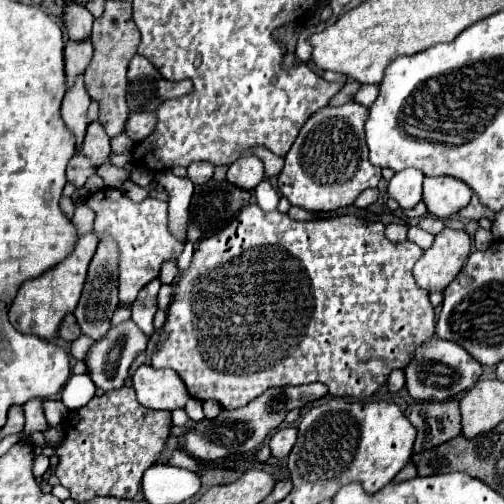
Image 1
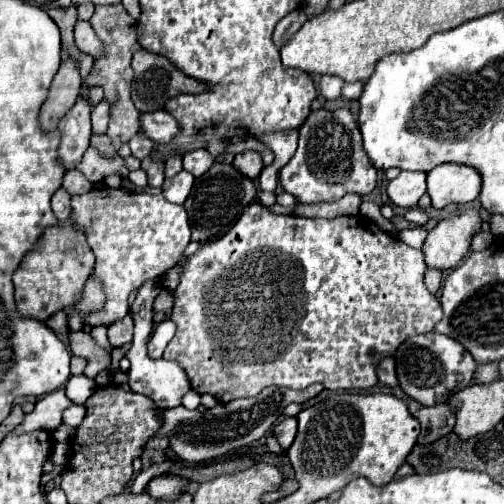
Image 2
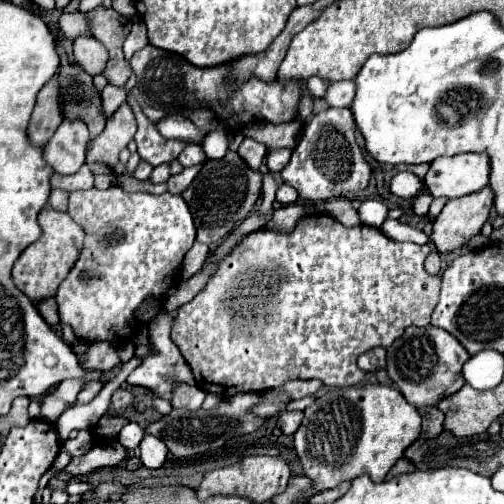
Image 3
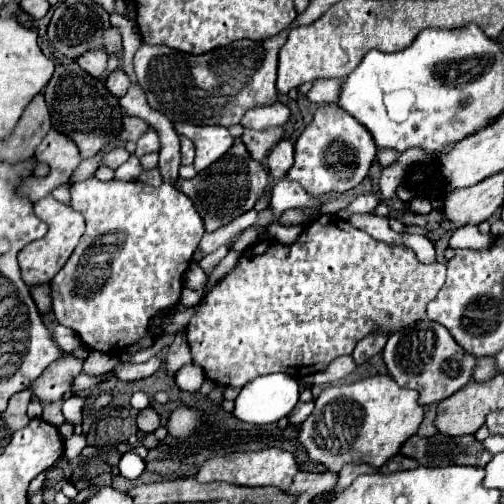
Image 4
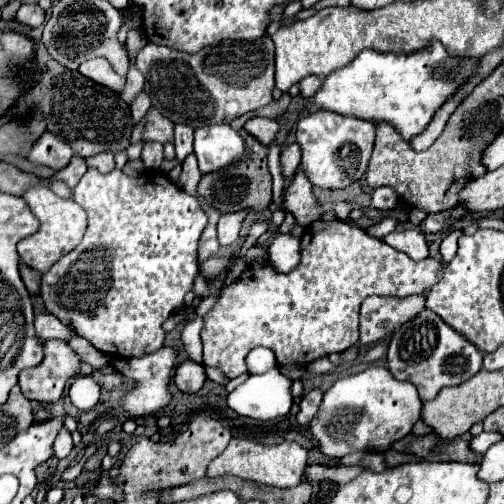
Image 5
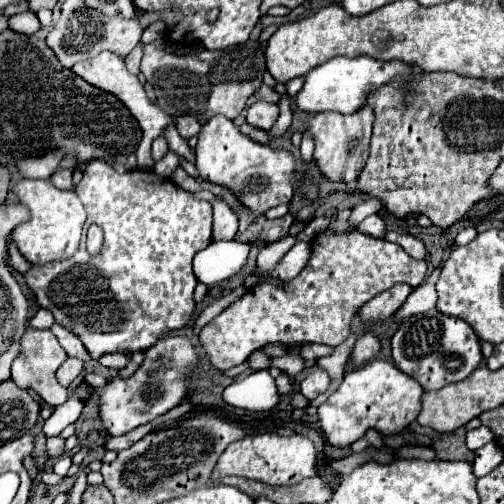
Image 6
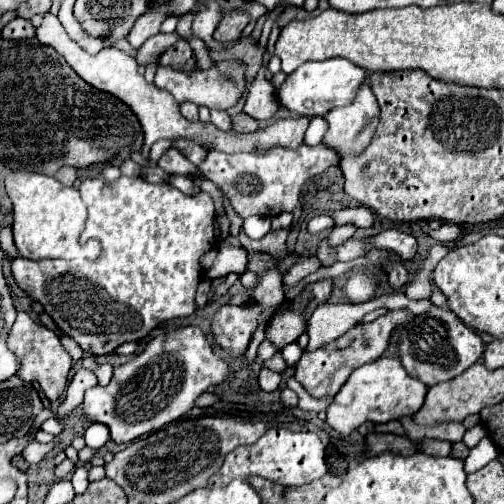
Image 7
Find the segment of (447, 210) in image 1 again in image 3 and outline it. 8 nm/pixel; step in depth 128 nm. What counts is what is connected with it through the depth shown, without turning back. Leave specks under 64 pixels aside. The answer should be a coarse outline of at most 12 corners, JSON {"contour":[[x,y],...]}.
{"contour":[[486,152],[436,158],[424,178],[434,198],[460,198],[490,180]]}

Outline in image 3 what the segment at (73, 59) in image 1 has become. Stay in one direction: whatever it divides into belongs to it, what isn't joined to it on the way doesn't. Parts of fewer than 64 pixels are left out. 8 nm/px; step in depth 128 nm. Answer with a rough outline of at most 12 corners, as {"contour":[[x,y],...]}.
{"contour":[[56,78],[38,94],[28,140],[44,146],[60,122]]}

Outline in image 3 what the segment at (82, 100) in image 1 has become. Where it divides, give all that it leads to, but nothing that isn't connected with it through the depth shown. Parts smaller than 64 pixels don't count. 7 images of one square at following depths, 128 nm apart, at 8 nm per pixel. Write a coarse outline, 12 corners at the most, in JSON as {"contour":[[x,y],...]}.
{"contour":[[64,120],[44,146],[58,174],[86,160],[88,128]]}

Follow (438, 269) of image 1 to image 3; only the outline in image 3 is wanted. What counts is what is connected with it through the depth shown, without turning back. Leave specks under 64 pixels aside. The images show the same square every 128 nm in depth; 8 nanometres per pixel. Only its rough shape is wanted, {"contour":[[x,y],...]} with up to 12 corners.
{"contour":[[494,192],[448,200],[434,220],[432,244],[452,252],[480,232]]}

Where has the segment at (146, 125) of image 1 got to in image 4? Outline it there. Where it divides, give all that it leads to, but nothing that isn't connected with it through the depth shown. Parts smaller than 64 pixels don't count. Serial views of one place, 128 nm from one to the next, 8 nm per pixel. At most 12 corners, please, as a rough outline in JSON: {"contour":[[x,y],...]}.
{"contour":[[174,124],[194,140],[198,172],[222,158],[234,144],[222,126]]}

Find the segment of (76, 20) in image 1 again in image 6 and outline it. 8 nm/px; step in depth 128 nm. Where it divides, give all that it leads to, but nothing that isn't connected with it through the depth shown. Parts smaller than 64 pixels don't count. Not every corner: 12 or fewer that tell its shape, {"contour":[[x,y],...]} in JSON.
{"contour":[[104,50],[74,64],[88,84],[112,92],[142,128],[138,168],[174,118],[150,102],[124,58]]}

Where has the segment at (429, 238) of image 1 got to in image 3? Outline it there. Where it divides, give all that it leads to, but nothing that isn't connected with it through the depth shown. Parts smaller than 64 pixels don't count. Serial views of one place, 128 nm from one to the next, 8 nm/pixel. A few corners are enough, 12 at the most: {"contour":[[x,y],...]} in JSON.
{"contour":[[386,220],[380,226],[388,238],[396,242],[426,244],[422,230]]}

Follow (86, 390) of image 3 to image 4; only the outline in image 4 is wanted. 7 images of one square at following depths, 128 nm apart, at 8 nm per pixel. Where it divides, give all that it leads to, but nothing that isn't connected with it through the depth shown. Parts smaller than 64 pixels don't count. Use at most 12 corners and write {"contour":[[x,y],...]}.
{"contour":[[76,394],[62,402],[68,424],[82,424],[86,400]]}

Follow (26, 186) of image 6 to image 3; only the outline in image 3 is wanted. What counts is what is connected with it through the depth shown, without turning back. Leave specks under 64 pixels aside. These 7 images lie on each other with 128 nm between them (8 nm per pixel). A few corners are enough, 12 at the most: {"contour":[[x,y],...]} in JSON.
{"contour":[[44,206],[40,240],[16,260],[34,304],[56,294],[80,254],[82,226]]}

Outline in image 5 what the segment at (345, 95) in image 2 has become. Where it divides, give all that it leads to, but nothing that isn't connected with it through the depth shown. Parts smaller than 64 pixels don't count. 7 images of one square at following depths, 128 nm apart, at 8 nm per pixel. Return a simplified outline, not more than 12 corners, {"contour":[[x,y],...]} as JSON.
{"contour":[[306,76],[298,82],[304,98],[318,90],[320,78]]}

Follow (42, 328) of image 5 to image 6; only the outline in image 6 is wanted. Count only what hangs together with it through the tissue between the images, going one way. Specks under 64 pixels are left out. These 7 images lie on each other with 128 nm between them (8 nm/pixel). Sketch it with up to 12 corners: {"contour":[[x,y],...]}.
{"contour":[[40,308],[30,324],[36,328],[50,328],[54,316]]}

